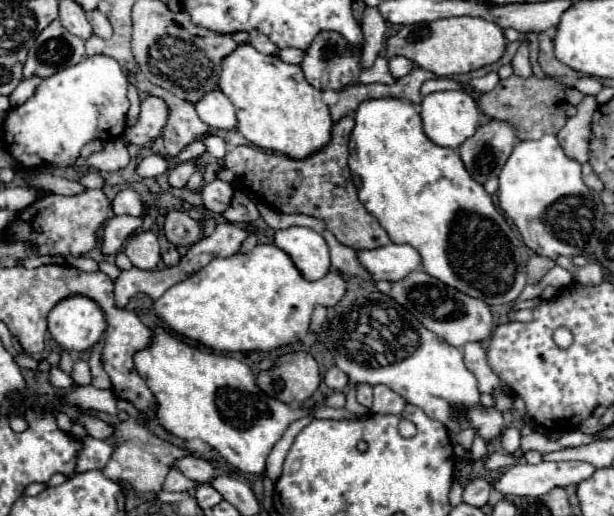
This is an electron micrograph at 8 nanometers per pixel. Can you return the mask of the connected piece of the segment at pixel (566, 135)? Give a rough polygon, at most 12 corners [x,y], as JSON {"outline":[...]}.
{"outline":[[584,96],[556,134],[564,152],[588,162],[590,120],[598,102]]}

